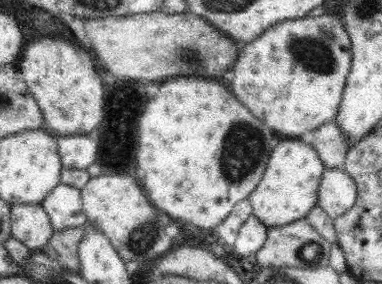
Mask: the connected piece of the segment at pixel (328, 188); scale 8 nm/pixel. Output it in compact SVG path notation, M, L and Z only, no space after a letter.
M326 167L319 184L317 206L335 219L354 207L357 186L354 179L343 169Z

